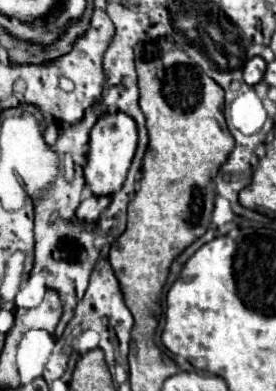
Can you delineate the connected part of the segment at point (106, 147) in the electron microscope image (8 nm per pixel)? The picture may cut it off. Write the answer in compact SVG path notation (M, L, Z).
M115 111L115 113L103 113L97 119L97 123L91 129L89 155L85 165L85 179L95 195L111 195L123 185L137 149L137 141L139 141L137 121L131 115Z

